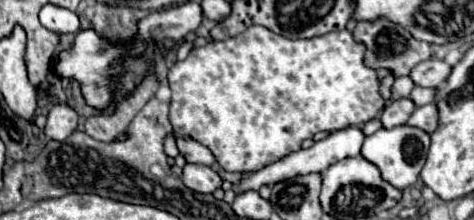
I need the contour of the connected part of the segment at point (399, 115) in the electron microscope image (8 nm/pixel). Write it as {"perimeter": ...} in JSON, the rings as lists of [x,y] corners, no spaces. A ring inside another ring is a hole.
{"perimeter":[[[399,98],[399,100],[393,100],[385,106],[383,114],[381,114],[381,122],[385,128],[393,128],[393,126],[401,126],[401,124],[407,124],[409,116],[413,114],[415,110],[415,104],[411,98]]]}

